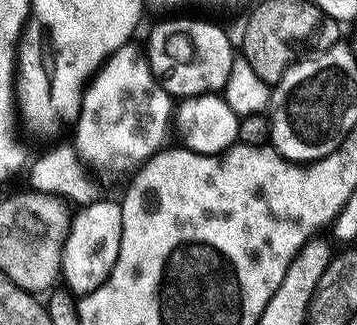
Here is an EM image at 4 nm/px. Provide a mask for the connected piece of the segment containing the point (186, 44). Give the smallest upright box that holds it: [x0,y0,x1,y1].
[144,17,232,100]

